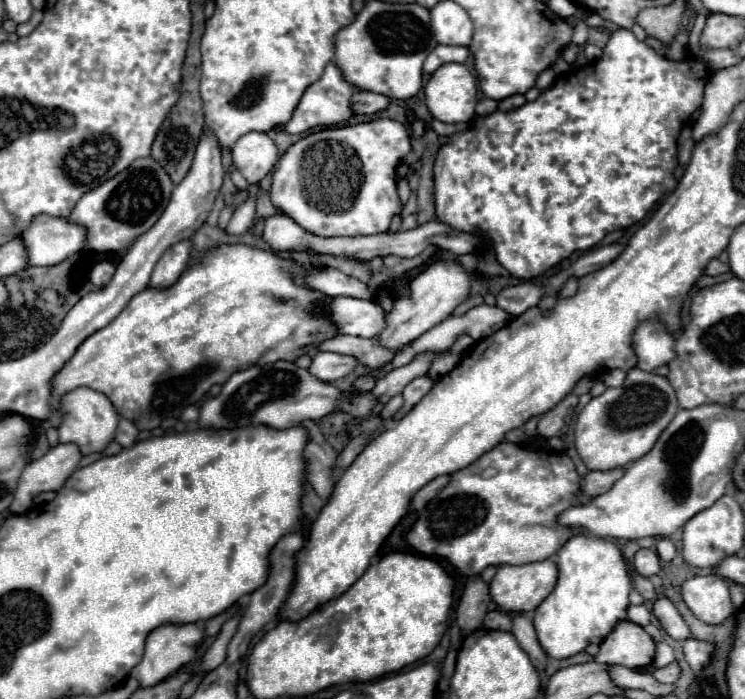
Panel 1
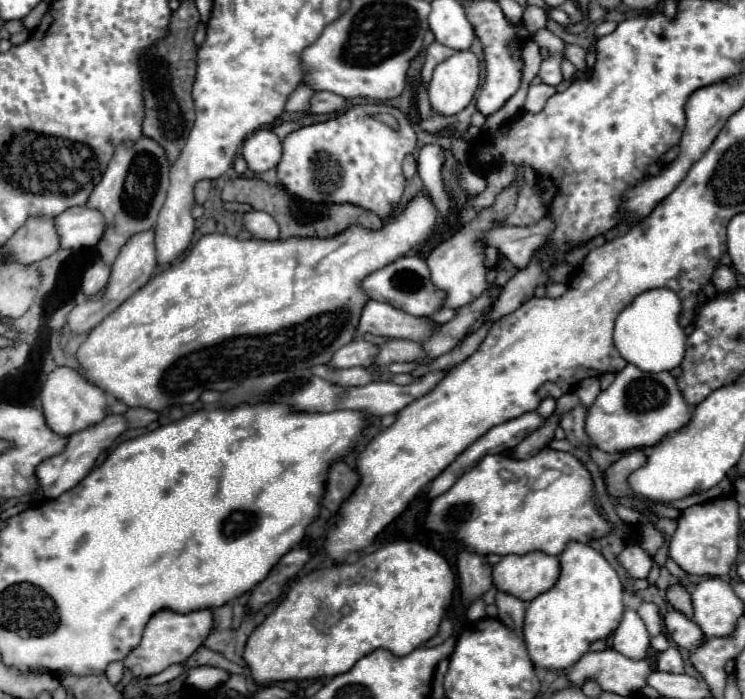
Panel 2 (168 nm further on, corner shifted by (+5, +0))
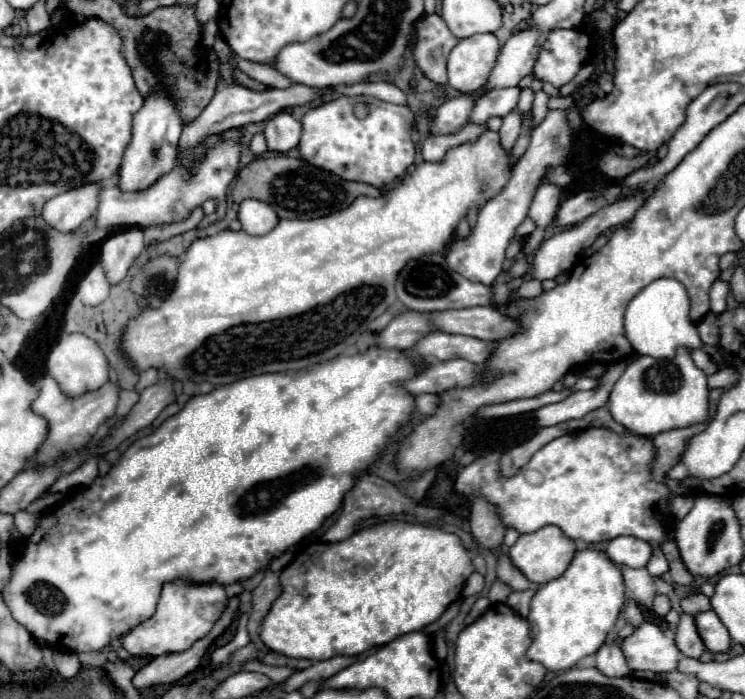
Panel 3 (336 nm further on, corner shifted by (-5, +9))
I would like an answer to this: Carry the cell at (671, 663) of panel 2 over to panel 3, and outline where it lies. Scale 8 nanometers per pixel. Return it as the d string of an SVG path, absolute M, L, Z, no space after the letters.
M690 614L680 616L680 624L676 628L676 646L688 658L700 658L704 652L704 644L696 632L694 618Z

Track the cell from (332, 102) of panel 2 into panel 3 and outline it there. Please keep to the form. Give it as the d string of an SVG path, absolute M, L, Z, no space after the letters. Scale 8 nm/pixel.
M218 80L216 86L216 96L212 98L212 104L208 104L208 108L204 108L204 112L200 114L200 120L196 120L196 124L188 124L182 132L180 138L180 146L178 148L188 148L188 144L196 144L196 140L202 140L204 136L212 134L212 132L222 132L222 130L230 130L230 128L240 128L244 124L250 122L262 122L272 114L278 114L280 110L286 108L294 108L294 106L302 106L308 102L314 102L318 98L322 98L324 92L318 88L308 88L304 84L292 84L286 90L276 90L270 88L266 92L254 92L248 90L244 86L230 86L222 80Z

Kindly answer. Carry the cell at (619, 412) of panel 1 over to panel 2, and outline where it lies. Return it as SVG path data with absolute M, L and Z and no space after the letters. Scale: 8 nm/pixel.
M626 365L588 409L586 433L596 447L606 453L616 453L634 447L652 447L668 433L682 429L686 421L690 421L690 407L672 373L642 373L636 365Z

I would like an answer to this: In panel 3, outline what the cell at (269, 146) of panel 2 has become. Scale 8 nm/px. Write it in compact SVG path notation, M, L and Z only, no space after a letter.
M278 112L264 126L264 138L270 152L288 152L300 142L300 122L290 112Z

